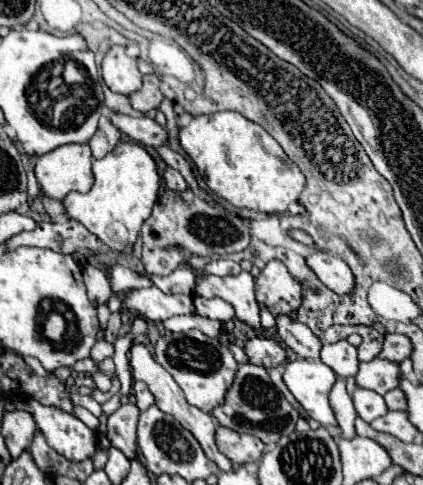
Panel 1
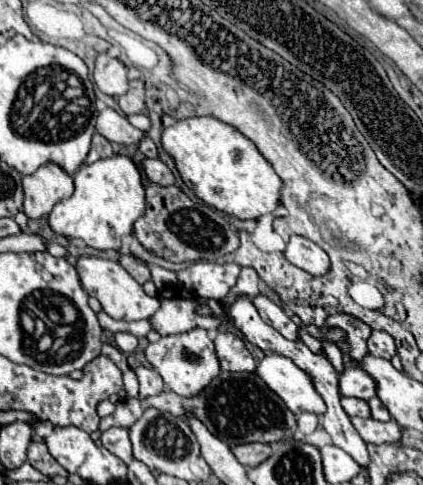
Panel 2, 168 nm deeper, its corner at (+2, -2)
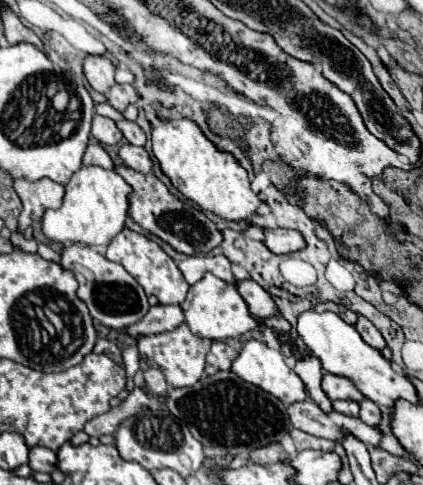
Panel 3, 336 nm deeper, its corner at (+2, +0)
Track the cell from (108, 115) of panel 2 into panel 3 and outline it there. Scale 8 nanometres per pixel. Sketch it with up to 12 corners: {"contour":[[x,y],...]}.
{"contour":[[93,116],[93,138],[101,144],[117,144],[123,132],[117,122]]}

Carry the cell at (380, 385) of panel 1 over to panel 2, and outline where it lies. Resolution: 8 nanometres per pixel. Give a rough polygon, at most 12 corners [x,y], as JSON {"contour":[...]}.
{"contour":[[351,366],[339,374],[339,392],[369,400],[375,382],[365,370]]}

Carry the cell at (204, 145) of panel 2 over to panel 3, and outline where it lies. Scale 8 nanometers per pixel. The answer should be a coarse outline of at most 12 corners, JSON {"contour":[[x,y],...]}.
{"contour":[[193,120],[153,128],[173,186],[225,220],[263,204],[247,170]]}

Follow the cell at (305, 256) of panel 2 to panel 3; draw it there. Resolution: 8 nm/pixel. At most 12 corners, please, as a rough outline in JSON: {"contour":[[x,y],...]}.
{"contour":[[265,230],[265,246],[291,254],[307,246],[297,230]]}

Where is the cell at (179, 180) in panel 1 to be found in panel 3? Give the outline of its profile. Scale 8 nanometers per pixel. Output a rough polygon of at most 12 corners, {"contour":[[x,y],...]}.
{"contour":[[123,144],[123,162],[143,174],[153,172],[153,160],[145,148]]}

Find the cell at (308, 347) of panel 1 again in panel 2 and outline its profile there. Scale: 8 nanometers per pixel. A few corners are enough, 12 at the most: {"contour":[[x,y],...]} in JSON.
{"contour":[[253,298],[259,316],[285,338],[297,340],[295,324],[275,302]]}

